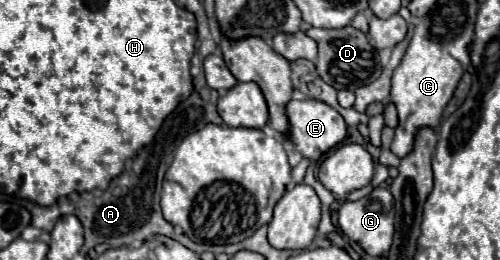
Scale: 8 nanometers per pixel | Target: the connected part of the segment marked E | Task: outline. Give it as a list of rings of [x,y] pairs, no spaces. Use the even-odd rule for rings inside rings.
[[[308,98],[308,100],[290,100],[286,106],[286,114],[290,120],[290,140],[296,150],[310,160],[318,160],[328,150],[338,146],[346,136],[346,122],[344,118],[326,102]]]

